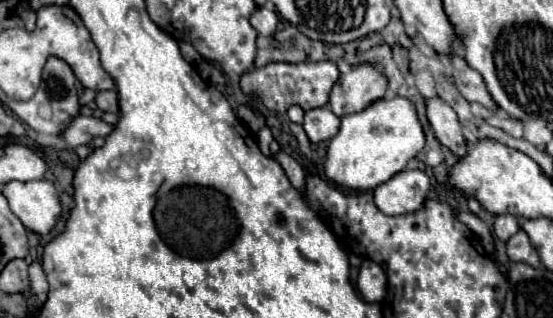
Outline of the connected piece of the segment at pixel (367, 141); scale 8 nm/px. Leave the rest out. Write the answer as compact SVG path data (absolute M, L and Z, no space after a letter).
M385 97L369 105L369 109L345 115L341 119L341 129L327 147L323 171L329 181L343 189L373 191L377 185L403 171L405 165L423 149L423 145L425 135L417 119L415 105L405 97Z

